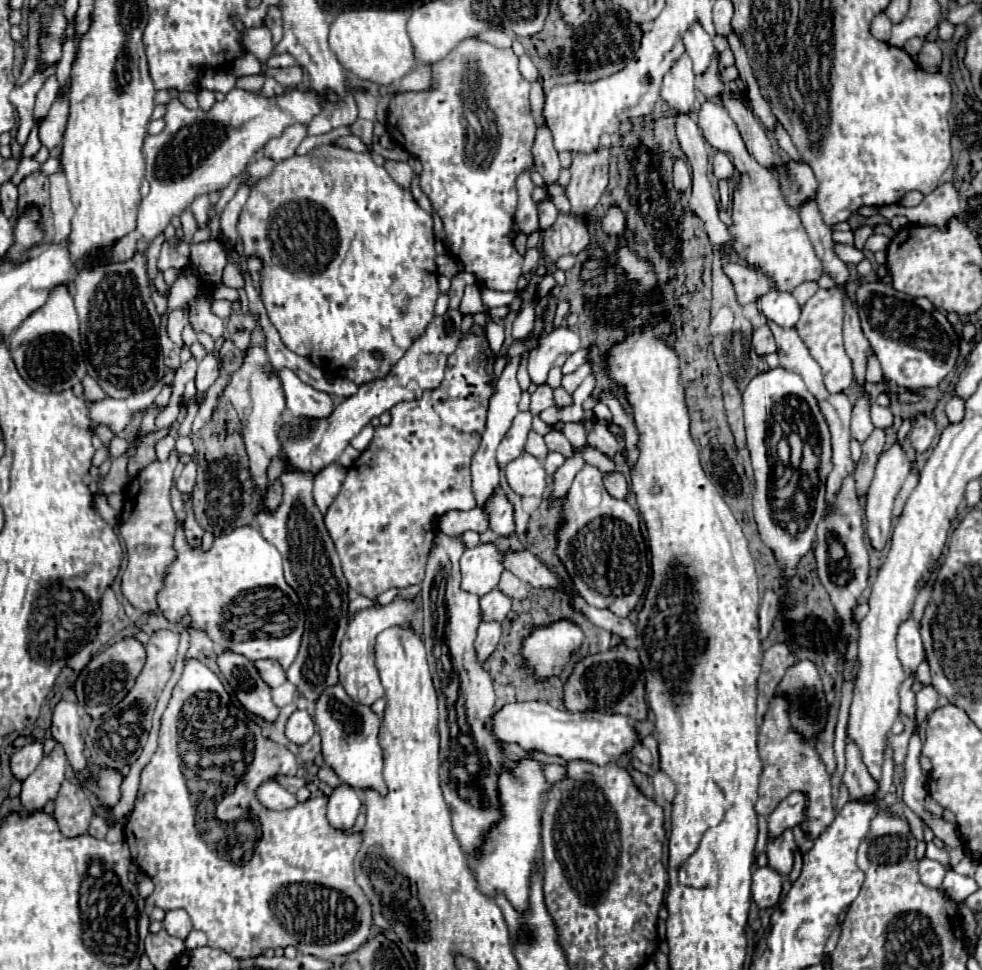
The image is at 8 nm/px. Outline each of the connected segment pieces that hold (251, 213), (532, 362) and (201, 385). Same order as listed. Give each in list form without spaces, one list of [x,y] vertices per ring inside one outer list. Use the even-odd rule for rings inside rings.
[[[326,144],[326,146],[316,146],[304,156],[294,156],[294,158],[278,162],[266,178],[260,178],[258,182],[252,184],[250,196],[238,218],[238,238],[242,242],[244,256],[246,258],[256,256],[262,262],[262,270],[260,270],[262,302],[284,346],[296,352],[298,356],[308,358],[318,368],[328,370],[328,374],[332,376],[348,378],[358,386],[372,382],[380,376],[386,376],[388,370],[406,354],[406,350],[424,334],[426,326],[434,318],[434,304],[440,292],[438,292],[438,268],[436,268],[436,252],[434,252],[432,216],[418,206],[418,202],[414,200],[408,188],[402,188],[400,184],[396,184],[382,166],[374,164],[368,152],[352,152],[334,144]],[[374,352],[380,352],[382,358],[376,358]]]
[[[562,326],[540,338],[538,346],[530,350],[528,374],[534,384],[544,384],[550,368],[562,366],[570,354],[580,348],[580,336]]]
[[[208,354],[200,364],[198,364],[198,372],[196,372],[196,388],[200,392],[204,392],[206,388],[210,388],[214,384],[214,380],[220,374],[220,362]]]

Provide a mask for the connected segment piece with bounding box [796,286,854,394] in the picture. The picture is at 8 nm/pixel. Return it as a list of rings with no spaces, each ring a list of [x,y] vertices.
[[[830,288],[830,290],[818,290],[802,308],[802,316],[796,324],[798,336],[810,350],[810,356],[820,364],[822,374],[824,374],[824,384],[828,386],[828,392],[844,392],[852,382],[854,382],[854,372],[852,372],[852,362],[844,350],[842,342],[842,298],[840,298],[840,288]]]

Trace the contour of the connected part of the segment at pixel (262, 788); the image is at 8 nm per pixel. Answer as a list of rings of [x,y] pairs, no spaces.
[[[274,780],[262,782],[256,788],[256,798],[260,800],[262,806],[266,806],[268,810],[288,810],[292,806],[298,804],[296,796],[290,794],[288,790],[284,790],[280,784],[276,784]]]

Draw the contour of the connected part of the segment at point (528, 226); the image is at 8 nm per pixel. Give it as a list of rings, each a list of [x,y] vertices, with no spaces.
[[[524,172],[518,178],[518,212],[516,212],[516,222],[524,234],[538,232],[538,212],[536,212],[536,202],[532,200],[532,190],[534,182],[530,178],[530,172]]]

